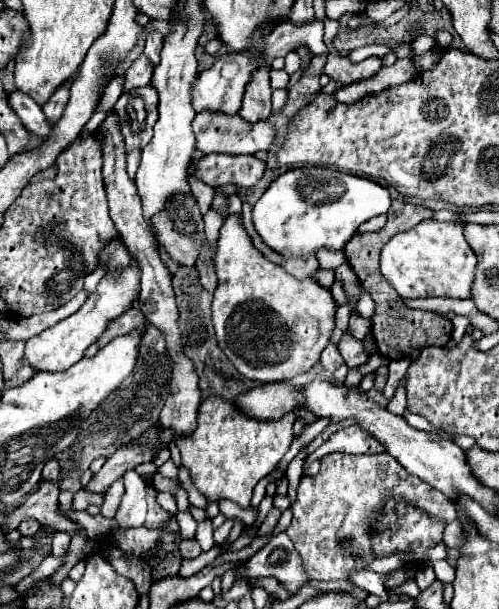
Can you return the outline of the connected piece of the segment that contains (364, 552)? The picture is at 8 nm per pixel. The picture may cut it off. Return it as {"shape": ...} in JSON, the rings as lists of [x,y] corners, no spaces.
{"shape":[[[388,452],[382,454],[326,454],[322,460],[320,472],[316,476],[306,476],[300,480],[298,486],[298,498],[292,504],[292,522],[286,528],[286,534],[294,542],[300,558],[302,558],[302,568],[306,570],[308,578],[314,580],[348,580],[350,574],[358,572],[364,568],[366,562],[374,560],[372,552],[372,538],[378,532],[376,530],[376,516],[382,512],[382,506],[388,500],[396,502],[408,502],[412,506],[418,506],[426,516],[434,518],[436,522],[452,522],[456,518],[456,506],[438,490],[430,488],[426,482],[420,478],[412,476],[410,472],[404,470],[402,464],[396,462],[396,458]]]}

